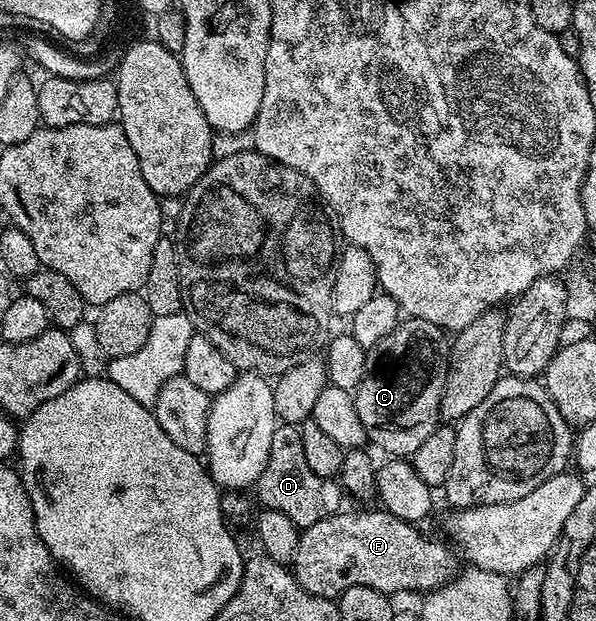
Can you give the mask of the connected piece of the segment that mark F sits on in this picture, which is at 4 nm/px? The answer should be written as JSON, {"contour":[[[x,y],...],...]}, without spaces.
{"contour":[[[342,510],[323,518],[323,522],[315,522],[315,526],[300,529],[291,561],[297,585],[322,600],[333,600],[351,586],[371,586],[371,590],[386,594],[428,594],[457,575],[458,553],[444,539],[432,540],[417,529],[420,527],[416,523],[395,518],[395,514],[384,510],[376,511]]]}

